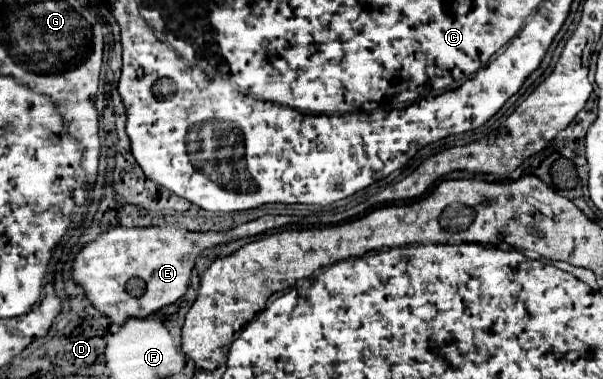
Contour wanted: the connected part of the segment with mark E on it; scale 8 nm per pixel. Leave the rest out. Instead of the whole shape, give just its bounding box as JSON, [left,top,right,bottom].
[72,215,301,325]

